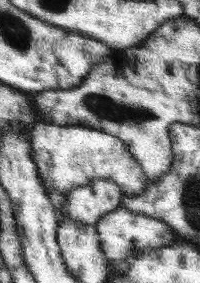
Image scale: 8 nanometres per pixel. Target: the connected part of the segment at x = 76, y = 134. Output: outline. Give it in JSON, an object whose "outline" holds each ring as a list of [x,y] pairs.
{"outline":[[[37,121],[31,131],[30,143],[31,157],[47,192],[61,191],[67,194],[87,185],[91,180],[101,178],[115,180],[123,196],[139,194],[145,188],[146,179],[142,167],[128,152],[127,145],[107,132],[85,124],[57,126]]]}

